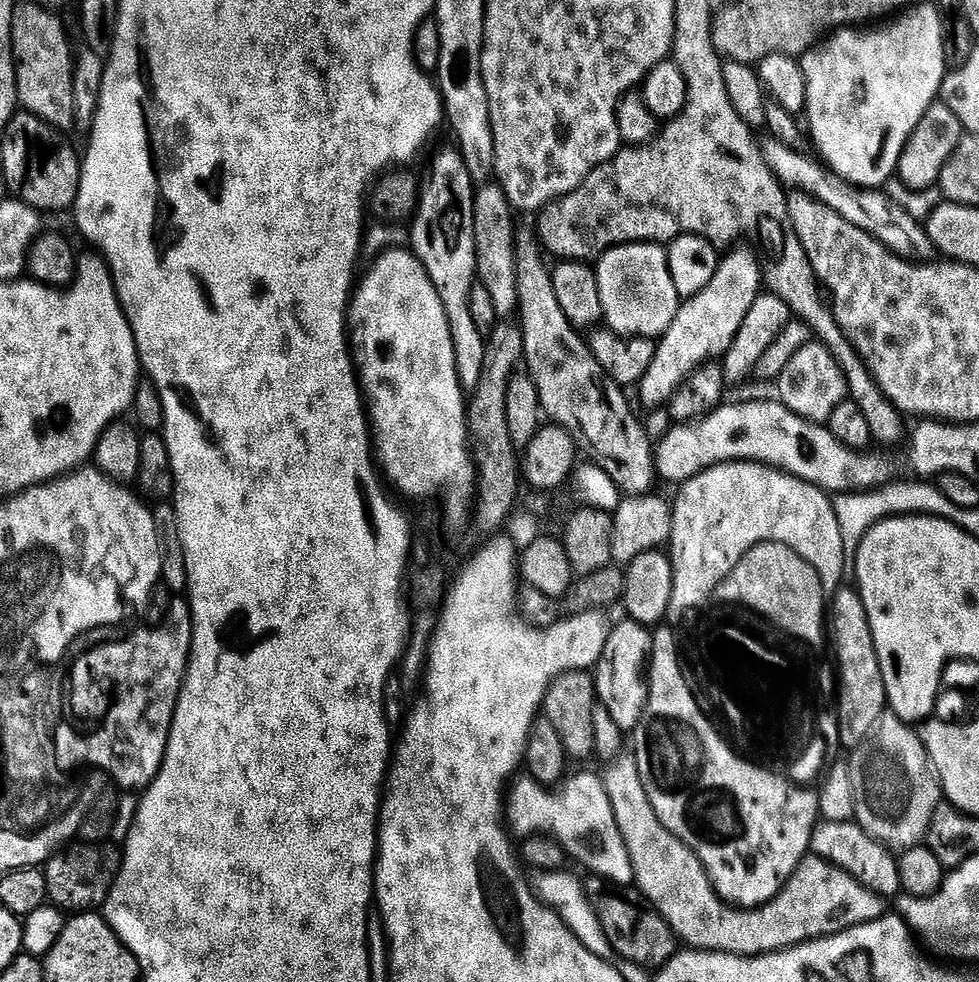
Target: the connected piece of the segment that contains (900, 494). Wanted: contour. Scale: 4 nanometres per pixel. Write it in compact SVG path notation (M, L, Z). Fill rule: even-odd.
M913 481L914 484L900 484L893 482L883 488L859 494L842 494L835 499L836 513L839 516L840 525L843 528L843 538L850 550L859 547L865 534L878 521L888 519L890 516L903 515L930 515L939 516L941 519L949 519L950 506L953 499L947 497L942 491L928 482Z

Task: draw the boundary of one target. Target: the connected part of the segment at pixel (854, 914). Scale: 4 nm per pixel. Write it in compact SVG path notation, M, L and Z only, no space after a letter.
M624 756L616 760L608 768L608 773L603 773L603 782L608 787L612 805L616 811L616 820L619 822L620 831L624 835L628 850L632 855L635 871L634 884L644 893L649 904L660 912L677 937L684 940L689 949L703 950L705 952L731 952L733 956L760 956L769 952L778 952L792 948L797 944L804 944L807 940L819 940L825 936L835 936L837 932L846 932L849 928L856 928L860 924L869 924L881 920L886 915L885 897L872 892L862 882L858 882L838 866L821 856L809 854L796 868L795 874L789 878L787 884L781 888L780 893L767 904L759 908L749 908L747 911L739 906L733 906L720 899L711 876L704 869L700 857L683 844L679 838L670 831L658 818L652 805L650 788L644 785L640 777L640 768L632 756Z

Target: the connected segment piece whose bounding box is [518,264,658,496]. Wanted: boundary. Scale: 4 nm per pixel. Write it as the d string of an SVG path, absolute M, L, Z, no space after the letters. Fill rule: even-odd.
M532 264L527 270L521 271L520 273L520 281L519 281L519 293L520 293L520 301L519 301L519 314L521 313L524 322L522 321L522 329L524 331L524 342L525 342L525 350L524 350L524 359L523 363L528 366L526 368L527 375L531 376L534 383L538 386L538 394L540 395L540 405L545 412L545 415L549 419L552 419L555 423L562 425L570 430L576 430L576 427L582 428L582 432L587 440L587 442L604 458L608 460L612 460L615 462L614 466L616 469L611 469L611 475L613 481L617 483L618 487L621 491L628 496L645 496L649 495L655 488L654 482L658 480L658 473L656 470L656 459L655 459L655 447L654 440L651 436L648 435L645 423L642 420L638 420L637 416L632 412L632 408L628 401L624 400L624 396L622 393L621 385L617 384L615 380L612 379L611 376L605 372L604 367L598 363L596 360L596 355L593 354L589 341L587 339L584 340L581 333L578 331L575 324L570 322L570 318L566 316L566 310L562 310L562 306L558 302L558 294L555 290L555 282L553 280L553 273L551 271L548 272L544 268L539 268L538 265Z

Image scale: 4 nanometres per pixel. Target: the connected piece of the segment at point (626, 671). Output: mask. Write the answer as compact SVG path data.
M624 618L624 621L617 628L615 625L610 632L606 656L609 661L612 659L612 665L608 668L608 704L606 704L606 708L624 730L638 727L644 712L646 716L650 708L650 671L648 672L648 663L651 665L654 660L654 639L652 640L651 634L652 632L647 627L631 618Z

